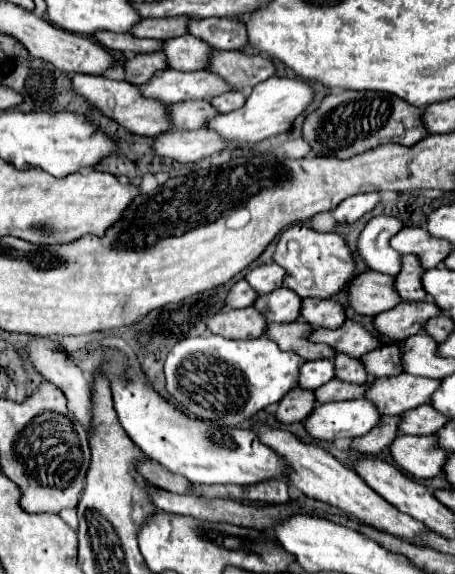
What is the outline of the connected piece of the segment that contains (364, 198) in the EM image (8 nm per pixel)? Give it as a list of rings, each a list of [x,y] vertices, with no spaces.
[[[362,193],[344,199],[336,209],[332,209],[332,217],[336,223],[356,223],[364,213],[372,211],[374,205],[380,201],[378,193]]]

